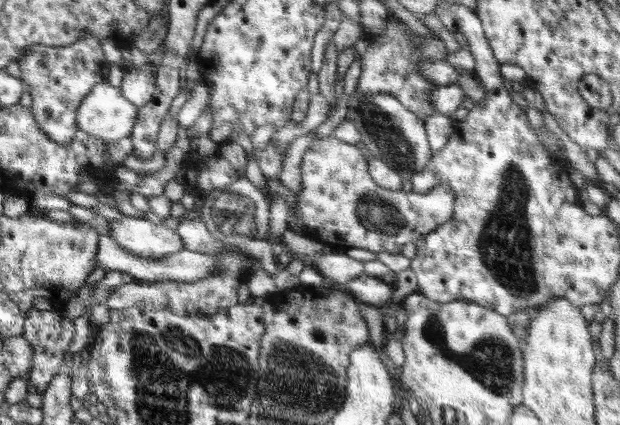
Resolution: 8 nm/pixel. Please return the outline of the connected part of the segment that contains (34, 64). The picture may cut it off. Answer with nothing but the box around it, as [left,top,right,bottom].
[17,34,111,146]

